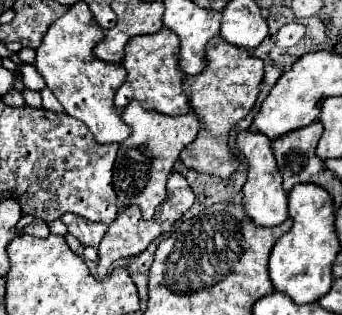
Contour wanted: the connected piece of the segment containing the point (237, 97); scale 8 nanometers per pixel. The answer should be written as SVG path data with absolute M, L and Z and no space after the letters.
M214 36L208 42L206 58L208 68L202 74L188 76L184 82L184 92L188 94L190 106L200 118L202 128L198 138L182 150L180 160L186 168L192 168L196 172L228 178L240 166L238 158L230 152L228 146L230 130L252 110L260 92L260 82L264 78L264 66L260 58L250 56L244 48L228 44L222 36Z

